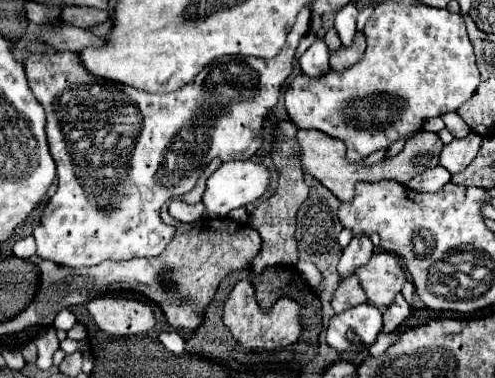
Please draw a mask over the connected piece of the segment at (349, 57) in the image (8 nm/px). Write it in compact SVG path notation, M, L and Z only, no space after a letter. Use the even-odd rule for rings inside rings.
M357 32L351 46L339 46L335 52L331 52L331 68L333 70L345 70L353 66L359 56L365 52L365 36L363 32Z

